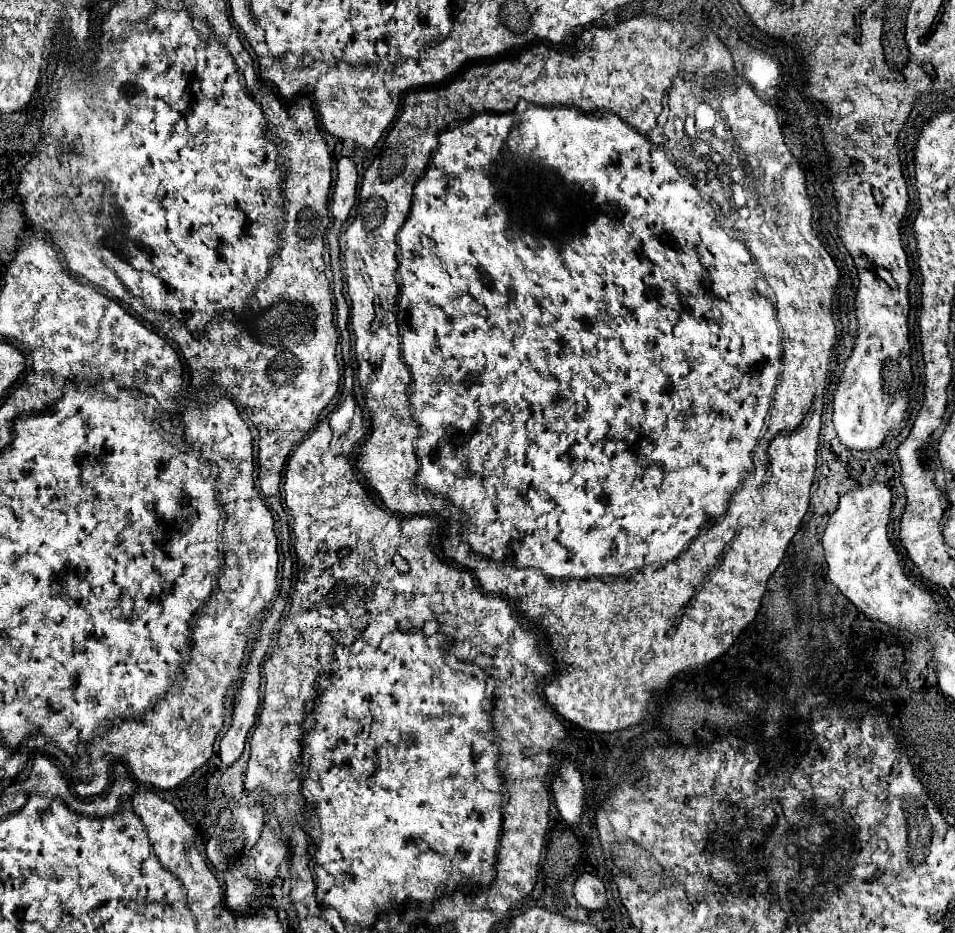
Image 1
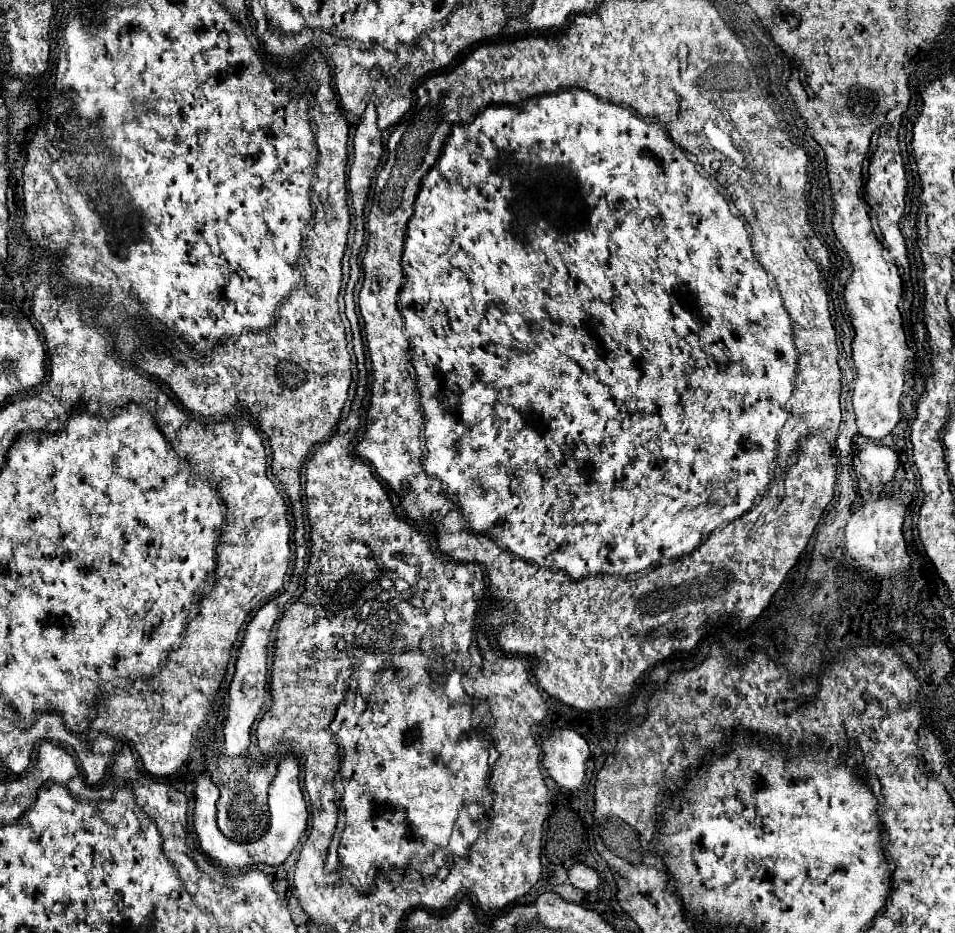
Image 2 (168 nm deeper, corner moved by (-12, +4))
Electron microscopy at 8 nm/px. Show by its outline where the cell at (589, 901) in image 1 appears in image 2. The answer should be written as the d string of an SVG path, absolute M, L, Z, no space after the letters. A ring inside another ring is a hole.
M577 863L571 869L567 869L567 877L569 883L581 891L595 891L599 887L599 875L583 863Z

